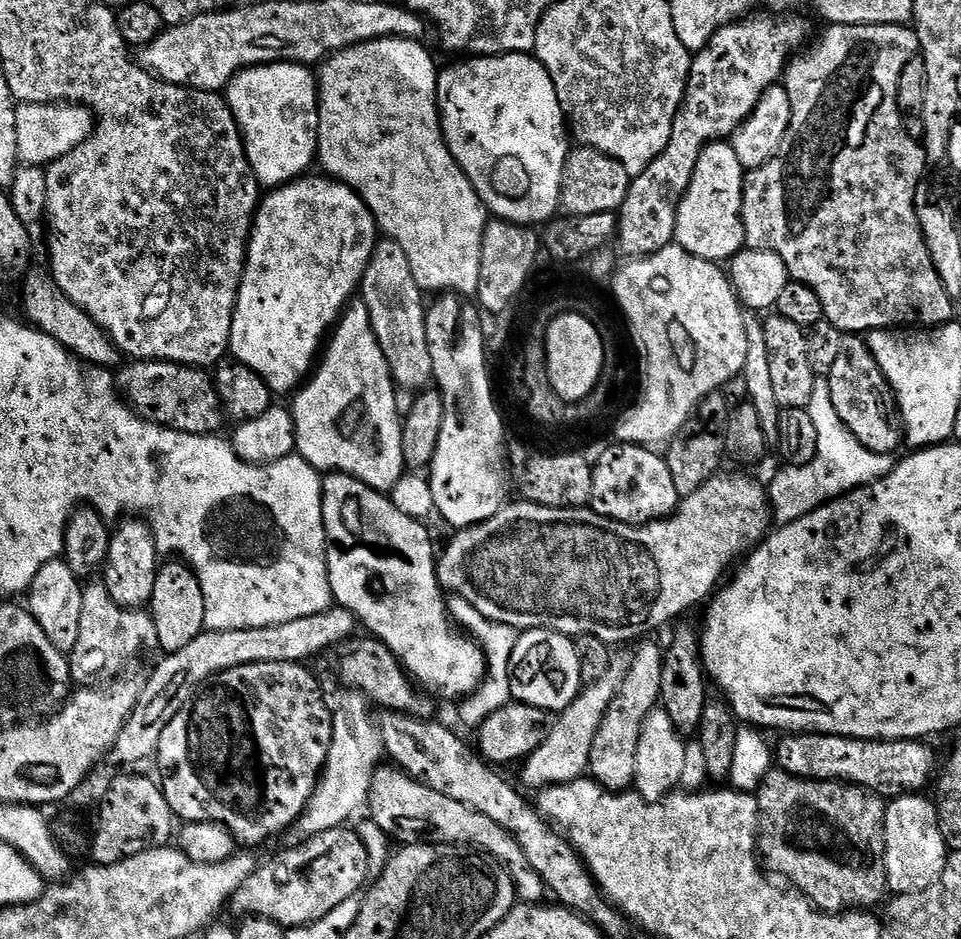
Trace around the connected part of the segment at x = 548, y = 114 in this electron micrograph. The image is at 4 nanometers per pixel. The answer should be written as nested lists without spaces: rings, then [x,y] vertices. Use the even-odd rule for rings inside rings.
[[[514,52],[509,56],[478,56],[465,61],[465,64],[450,65],[438,76],[440,128],[444,131],[444,141],[448,144],[450,154],[458,162],[460,169],[467,174],[468,180],[475,187],[475,192],[479,194],[480,201],[493,217],[501,216],[512,224],[540,224],[548,219],[551,221],[560,208],[560,195],[565,195],[566,192],[566,173],[570,163],[570,147],[568,148],[570,129],[564,119],[564,111],[558,102],[558,94],[554,90],[554,82],[550,74],[535,55],[523,52]]]

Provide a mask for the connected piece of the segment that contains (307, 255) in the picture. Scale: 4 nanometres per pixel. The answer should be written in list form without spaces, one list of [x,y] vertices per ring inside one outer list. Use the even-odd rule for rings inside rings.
[[[335,178],[308,179],[293,180],[290,184],[269,191],[261,199],[252,225],[244,277],[232,319],[231,355],[239,363],[257,372],[276,394],[291,393],[313,371],[314,361],[326,337],[349,307],[353,299],[351,296],[355,292],[357,295],[363,285],[378,243],[376,219],[364,199],[349,184]],[[264,232],[296,232],[296,248],[286,249],[281,256],[268,256],[264,249]]]

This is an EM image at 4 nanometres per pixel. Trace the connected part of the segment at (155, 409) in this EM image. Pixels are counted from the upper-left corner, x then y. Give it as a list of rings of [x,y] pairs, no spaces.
[[[137,360],[126,364],[119,369],[120,373],[115,373],[116,390],[143,420],[176,432],[188,432],[191,436],[207,436],[221,431],[219,428],[226,421],[226,413],[220,406],[213,377],[205,369],[165,360]]]

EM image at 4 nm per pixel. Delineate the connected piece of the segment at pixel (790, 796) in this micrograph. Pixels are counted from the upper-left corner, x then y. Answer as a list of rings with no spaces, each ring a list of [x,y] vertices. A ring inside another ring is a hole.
[[[773,770],[760,785],[758,799],[758,852],[762,857],[763,867],[773,877],[781,876],[792,885],[796,880],[792,872],[824,872],[824,876],[868,876],[868,872],[872,872],[872,888],[868,888],[868,884],[860,884],[860,888],[844,888],[844,884],[840,884],[840,888],[803,888],[799,891],[820,911],[833,914],[849,910],[875,909],[875,904],[886,896],[888,879],[884,865],[885,797],[854,784],[842,784],[834,780],[804,780],[801,776],[792,776],[789,772]]]

